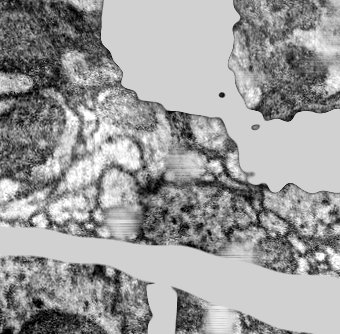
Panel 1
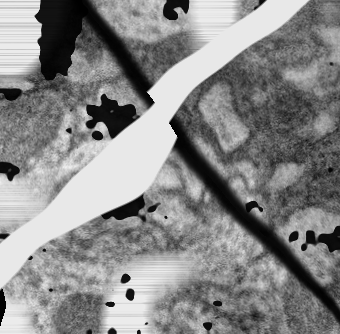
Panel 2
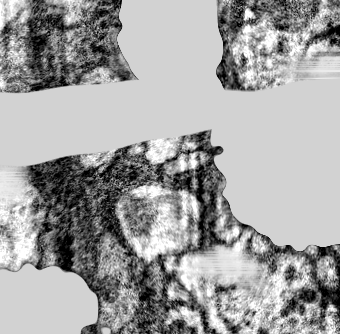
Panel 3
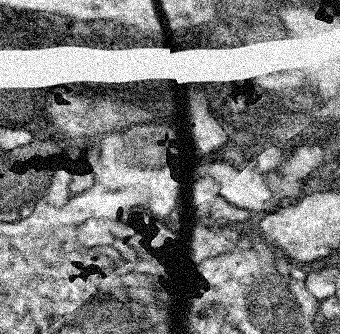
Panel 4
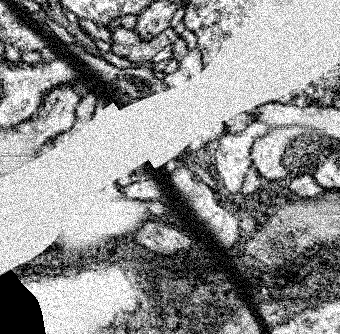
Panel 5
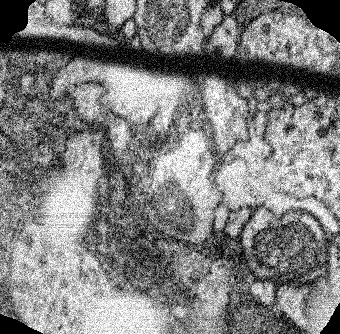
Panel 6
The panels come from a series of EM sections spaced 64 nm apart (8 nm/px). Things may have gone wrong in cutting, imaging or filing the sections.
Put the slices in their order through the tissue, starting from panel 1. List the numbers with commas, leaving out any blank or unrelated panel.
1, 2, 4, 6, 3, 5

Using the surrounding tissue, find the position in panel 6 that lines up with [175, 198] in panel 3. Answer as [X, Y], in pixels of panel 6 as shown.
[186, 155]

